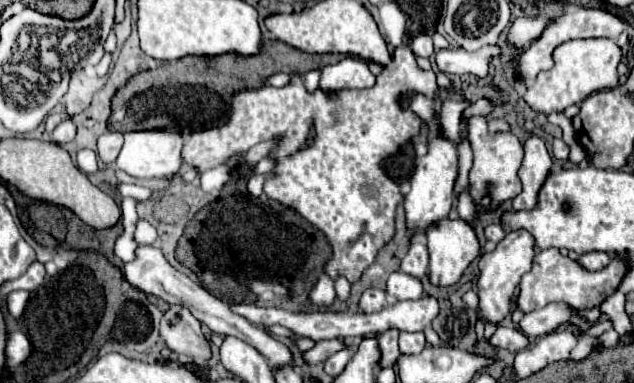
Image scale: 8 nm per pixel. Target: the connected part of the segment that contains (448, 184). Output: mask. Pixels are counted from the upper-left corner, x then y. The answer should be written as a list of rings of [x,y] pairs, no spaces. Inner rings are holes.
[[[416,94],[410,102],[410,108],[424,118],[424,122],[430,126],[430,144],[428,144],[428,154],[424,158],[418,160],[416,164],[416,172],[410,180],[412,188],[408,192],[408,196],[404,198],[404,210],[406,210],[406,230],[408,236],[426,236],[428,228],[446,220],[450,214],[450,206],[452,206],[452,192],[454,192],[454,182],[458,176],[458,150],[452,142],[448,142],[446,138],[440,136],[440,126],[436,120],[436,108],[434,102],[422,94]]]

